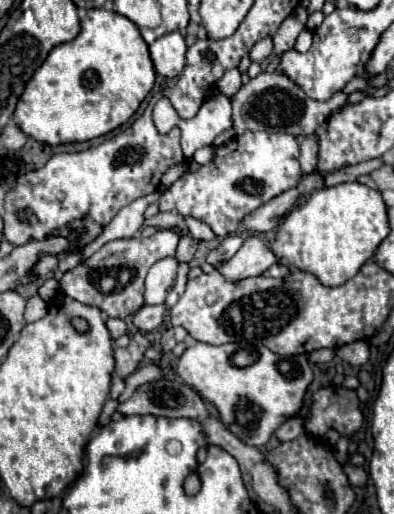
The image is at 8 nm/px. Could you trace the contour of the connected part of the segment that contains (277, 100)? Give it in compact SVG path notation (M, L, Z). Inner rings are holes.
M262 71L248 83L244 83L238 93L232 97L232 119L236 133L242 131L274 131L274 133L290 133L294 137L308 137L316 131L320 123L328 119L328 115L342 107L346 101L346 95L341 91L334 93L328 101L314 101L310 99L296 83L288 83L288 79L282 73L266 73Z

